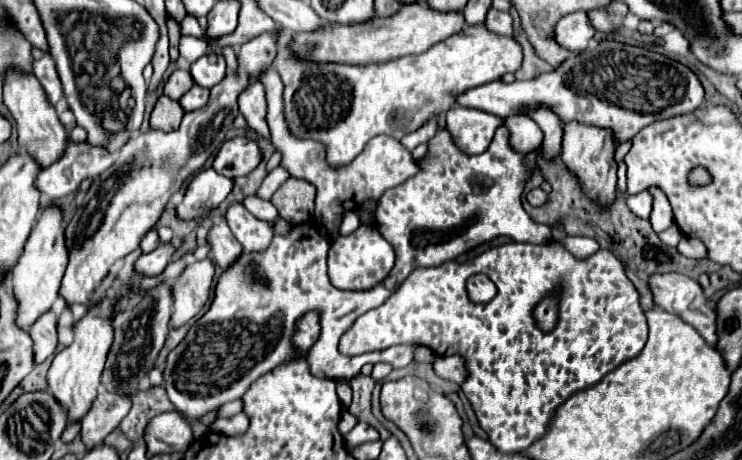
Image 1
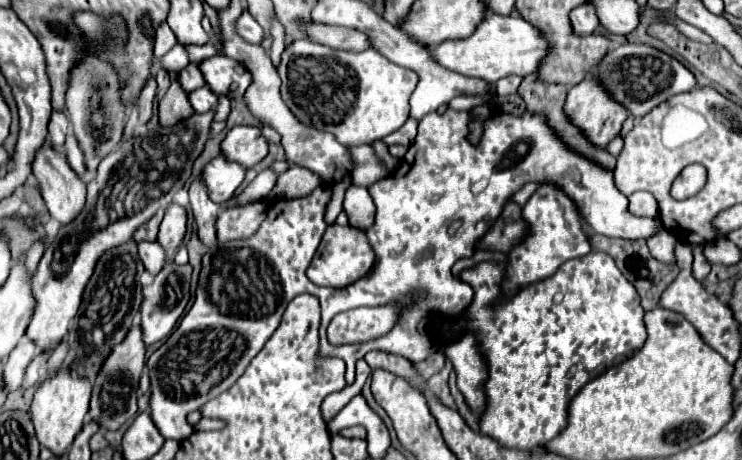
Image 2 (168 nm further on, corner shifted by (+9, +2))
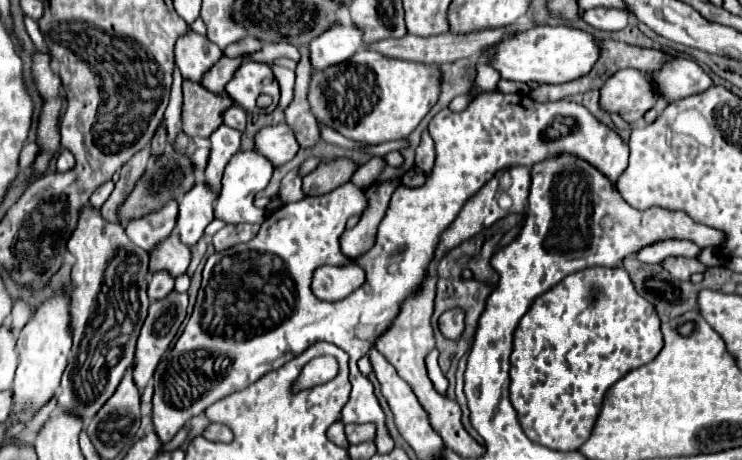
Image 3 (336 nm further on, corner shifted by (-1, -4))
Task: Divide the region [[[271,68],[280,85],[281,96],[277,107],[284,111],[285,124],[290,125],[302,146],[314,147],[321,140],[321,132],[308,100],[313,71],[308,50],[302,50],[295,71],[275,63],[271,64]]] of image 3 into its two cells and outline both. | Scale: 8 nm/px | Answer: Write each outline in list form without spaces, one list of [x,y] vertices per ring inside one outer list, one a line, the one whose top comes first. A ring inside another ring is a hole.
[[[304,49],[295,69],[295,96],[293,102],[284,111],[285,124],[290,125],[297,140],[305,148],[314,147],[321,140],[319,122],[312,115],[308,100],[312,71],[308,50]]]
[[[275,63],[271,64],[271,68],[281,89],[281,96],[277,107],[282,108],[282,111],[286,111],[286,108],[293,102],[295,96],[295,71],[278,66]]]

